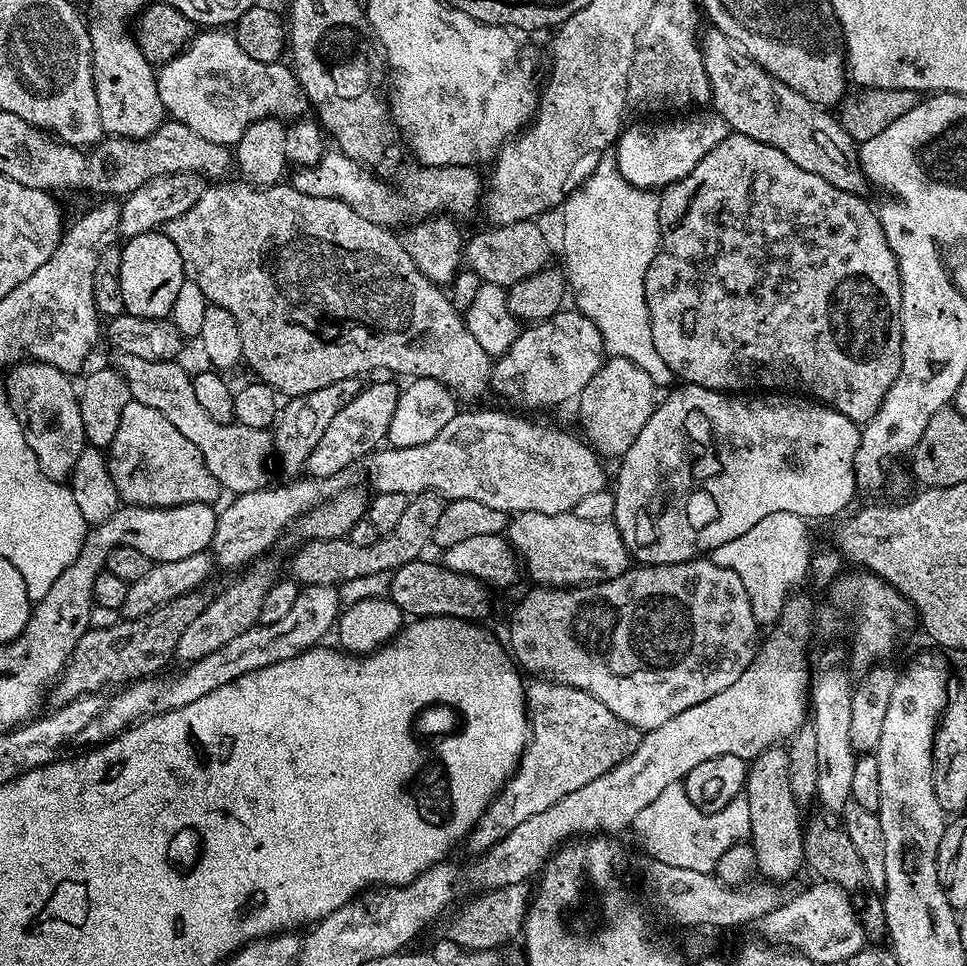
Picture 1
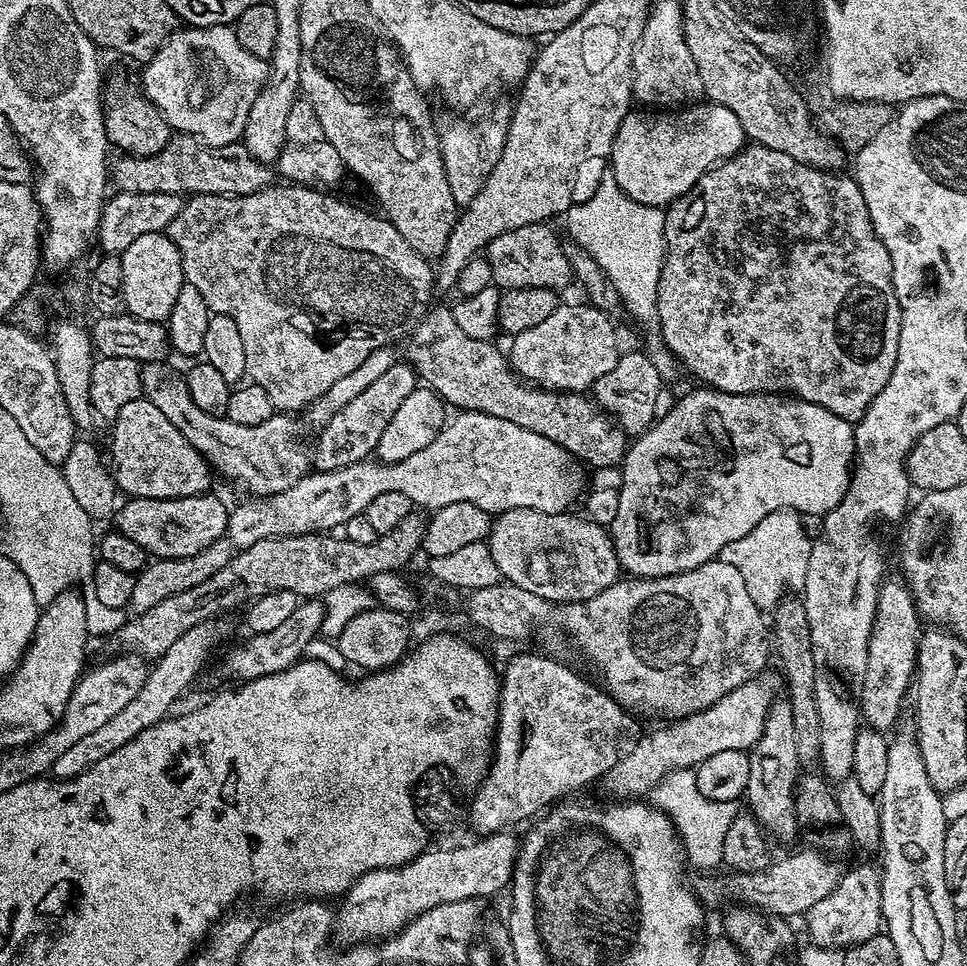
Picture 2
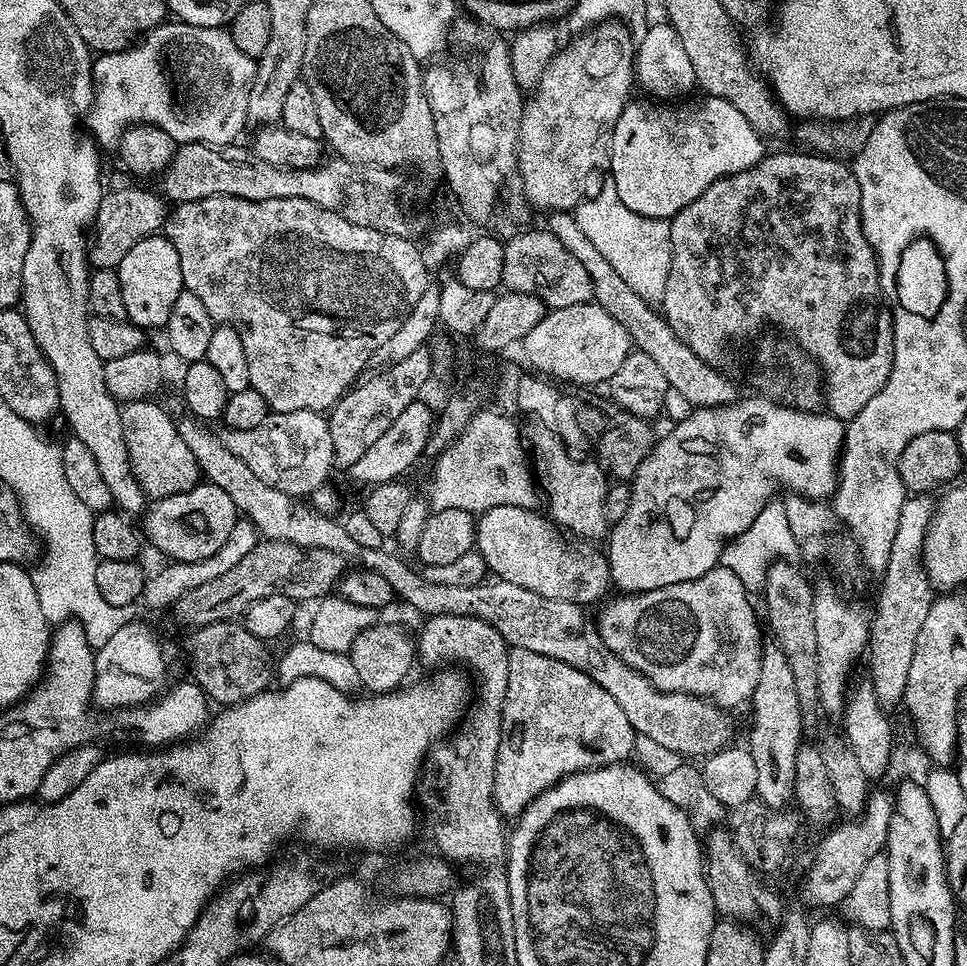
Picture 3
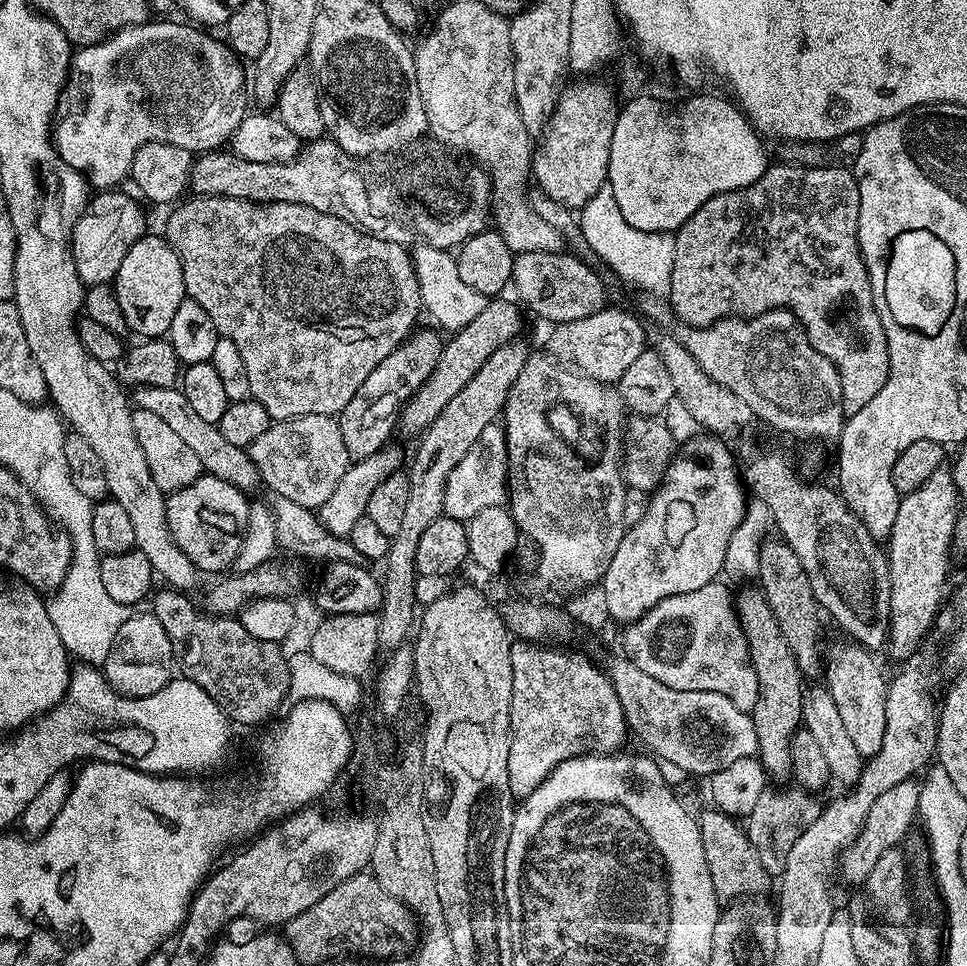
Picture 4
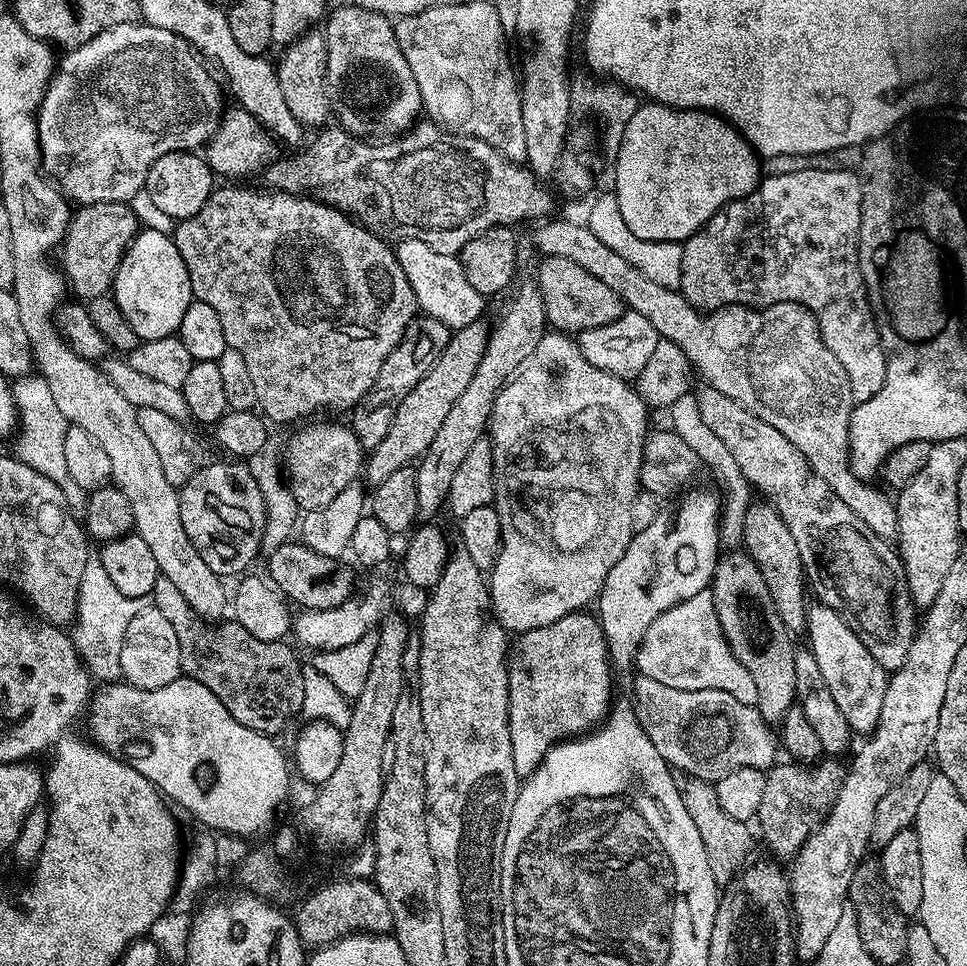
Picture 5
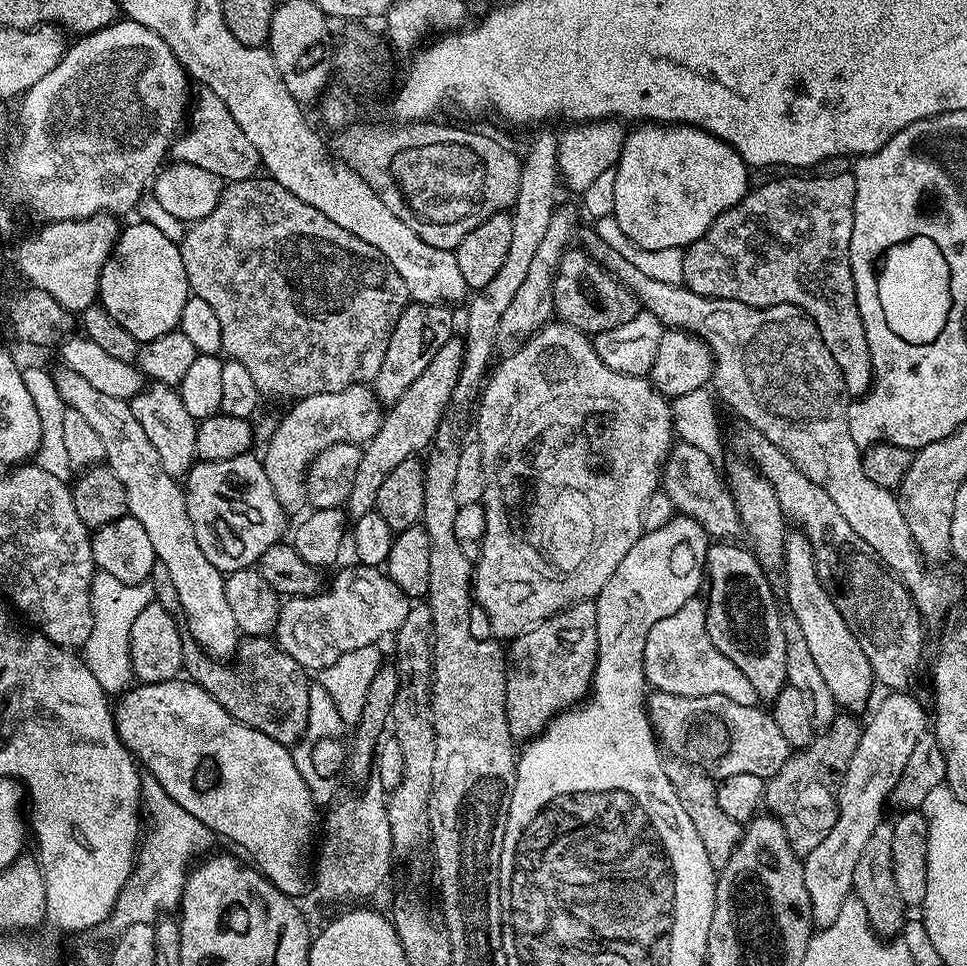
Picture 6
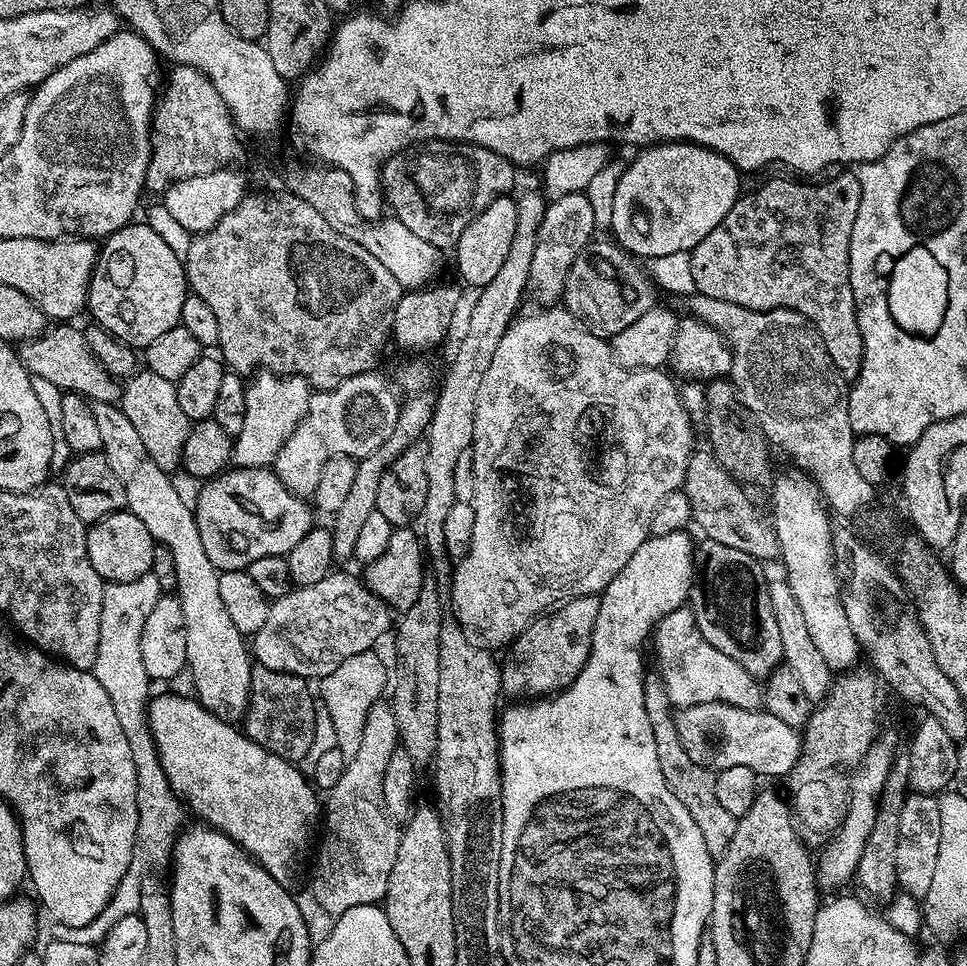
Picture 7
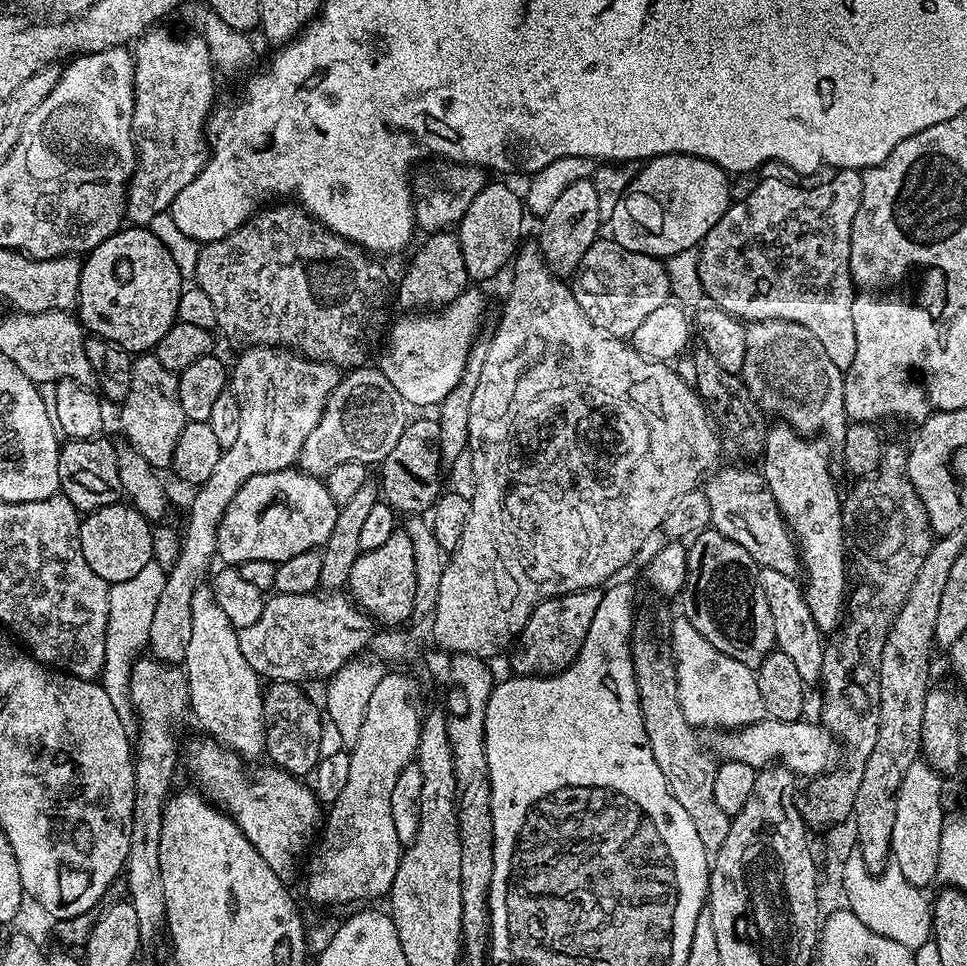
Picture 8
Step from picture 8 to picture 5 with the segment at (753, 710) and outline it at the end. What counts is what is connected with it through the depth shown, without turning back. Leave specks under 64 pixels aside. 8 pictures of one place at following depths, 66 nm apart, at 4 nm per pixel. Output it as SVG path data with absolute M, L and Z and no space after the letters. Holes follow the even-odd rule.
M708 590L694 594L694 598L686 598L686 602L678 602L670 610L658 614L642 638L634 664L637 669L640 667L639 675L654 678L677 690L722 690L732 694L740 703L751 705L755 705L758 698L758 689L754 686L754 678L750 678L750 670L734 658L722 634L722 626L714 610L714 598Z

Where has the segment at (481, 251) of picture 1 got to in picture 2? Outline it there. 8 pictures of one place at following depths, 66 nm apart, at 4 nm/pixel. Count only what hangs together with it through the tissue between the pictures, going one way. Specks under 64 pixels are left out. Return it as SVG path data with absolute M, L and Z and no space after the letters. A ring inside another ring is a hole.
M547 223L518 226L506 234L498 234L488 243L486 259L492 271L492 283L501 290L509 288L551 288L561 290L573 283L571 264L565 245L548 229Z

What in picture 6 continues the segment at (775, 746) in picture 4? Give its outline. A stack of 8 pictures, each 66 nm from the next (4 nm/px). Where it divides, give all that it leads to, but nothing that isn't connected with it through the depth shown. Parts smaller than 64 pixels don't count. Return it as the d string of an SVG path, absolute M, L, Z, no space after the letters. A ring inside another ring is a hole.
M712 542L708 545L708 558L706 561L706 630L710 634L710 642L722 650L742 674L754 686L757 701L771 702L778 698L778 694L788 683L786 674L786 634L782 630L782 608L776 605L776 596L772 593L773 581L758 566L758 562L752 557L747 547L739 548L736 542Z

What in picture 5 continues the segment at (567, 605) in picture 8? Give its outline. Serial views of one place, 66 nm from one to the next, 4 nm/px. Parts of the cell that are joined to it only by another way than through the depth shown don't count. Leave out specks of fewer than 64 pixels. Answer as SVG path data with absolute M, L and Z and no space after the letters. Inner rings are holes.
M588 610L571 612L566 614L566 618L558 618L558 622L550 622L550 626L521 632L511 645L508 653L508 725L514 770L521 778L531 776L544 761L544 755L557 744L583 737L603 725L613 707L613 669L610 667L608 643L604 640L599 619L590 613Z

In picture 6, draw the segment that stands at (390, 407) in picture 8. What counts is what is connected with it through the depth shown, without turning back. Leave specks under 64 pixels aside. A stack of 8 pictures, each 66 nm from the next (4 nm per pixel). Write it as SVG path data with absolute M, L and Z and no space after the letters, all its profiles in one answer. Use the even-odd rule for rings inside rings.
M355 384L346 390L336 392L319 392L316 395L306 396L295 401L289 408L288 414L279 422L273 432L268 446L262 455L261 464L266 470L266 476L270 479L275 496L279 498L279 504L287 515L298 513L307 503L305 490L305 478L308 466L313 457L324 449L336 444L365 444L376 436L383 420L383 407L376 397L375 391L369 385Z

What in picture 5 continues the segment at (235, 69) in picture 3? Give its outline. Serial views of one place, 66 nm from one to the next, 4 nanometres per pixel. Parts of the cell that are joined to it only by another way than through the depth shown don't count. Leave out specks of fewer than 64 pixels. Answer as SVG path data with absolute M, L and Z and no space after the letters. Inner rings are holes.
M133 22L106 28L102 34L90 38L82 46L71 49L65 60L57 63L52 80L44 91L44 97L40 108L36 112L36 129L40 139L40 162L43 171L58 185L61 192L69 201L77 205L97 204L98 202L118 202L119 204L131 201L131 196L141 195L148 179L148 170L152 163L162 154L171 152L187 152L189 150L200 150L208 143L208 139L216 132L218 116L212 113L212 103L215 102L216 84L212 80L200 80L196 84L196 93L192 96L192 56L194 49L180 36L174 35L170 30L162 30L153 24Z

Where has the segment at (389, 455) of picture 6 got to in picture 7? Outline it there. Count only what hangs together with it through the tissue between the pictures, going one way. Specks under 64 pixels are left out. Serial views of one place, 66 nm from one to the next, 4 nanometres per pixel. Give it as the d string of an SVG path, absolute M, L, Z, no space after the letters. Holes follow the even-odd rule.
M412 394L404 400L400 405L400 413L398 414L398 422L394 427L394 432L390 434L390 438L379 446L378 450L374 450L368 457L361 459L354 470L354 483L350 486L347 494L346 502L342 502L342 506L338 506L338 510L331 517L330 531L332 533L332 555L337 561L349 560L354 557L354 545L358 539L361 527L364 525L365 519L370 513L376 511L376 503L378 502L378 482L382 478L385 468L391 466L394 458L398 458L398 454L402 454L402 450L409 448L411 444L417 443L427 433L428 423L432 417L432 405L434 403L431 395Z

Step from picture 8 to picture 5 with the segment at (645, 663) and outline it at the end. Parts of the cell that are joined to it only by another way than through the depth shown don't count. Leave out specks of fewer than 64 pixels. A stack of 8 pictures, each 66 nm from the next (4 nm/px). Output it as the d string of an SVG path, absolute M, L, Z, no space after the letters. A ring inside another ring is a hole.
M693 778L685 779L680 797L690 813L691 820L694 821L694 826L698 826L702 846L706 846L706 862L710 862L710 874L714 874L717 885L728 885L733 876L737 876L741 868L749 863L748 855L752 852L752 832L748 829L749 825L738 818L730 818L730 814L722 810L715 783Z

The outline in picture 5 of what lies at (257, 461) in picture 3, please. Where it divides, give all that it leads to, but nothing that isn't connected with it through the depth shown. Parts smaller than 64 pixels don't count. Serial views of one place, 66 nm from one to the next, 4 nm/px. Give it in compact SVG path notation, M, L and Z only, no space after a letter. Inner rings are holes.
M312 424L309 428L300 429L288 440L287 486L301 509L321 508L326 506L326 502L331 502L337 494L342 494L342 490L346 490L346 486L357 483L365 460L365 449L360 447L358 438L351 427L344 425L343 428L340 424Z

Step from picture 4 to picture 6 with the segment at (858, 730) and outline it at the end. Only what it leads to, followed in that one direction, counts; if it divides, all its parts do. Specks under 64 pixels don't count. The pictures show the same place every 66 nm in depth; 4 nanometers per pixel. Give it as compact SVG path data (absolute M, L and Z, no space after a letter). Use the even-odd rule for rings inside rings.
M799 530L789 531L784 539L784 571L782 581L788 594L787 611L802 626L802 634L810 649L814 662L818 662L818 670L822 678L826 678L826 686L830 686L830 694L834 694L837 705L852 714L860 711L868 704L874 689L874 677L870 658L862 654L862 646L858 646L858 638L846 626L846 618L838 614L838 606L824 589L824 583L818 578L818 570L812 553L812 543Z

